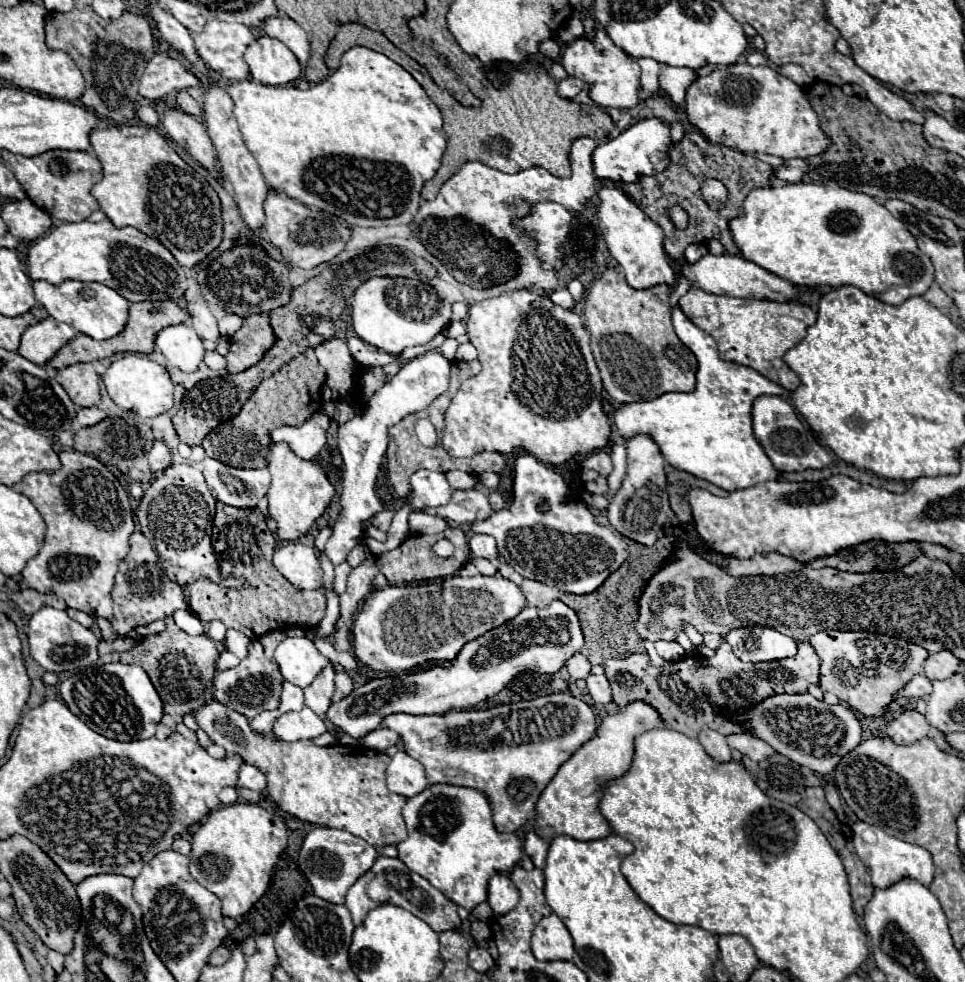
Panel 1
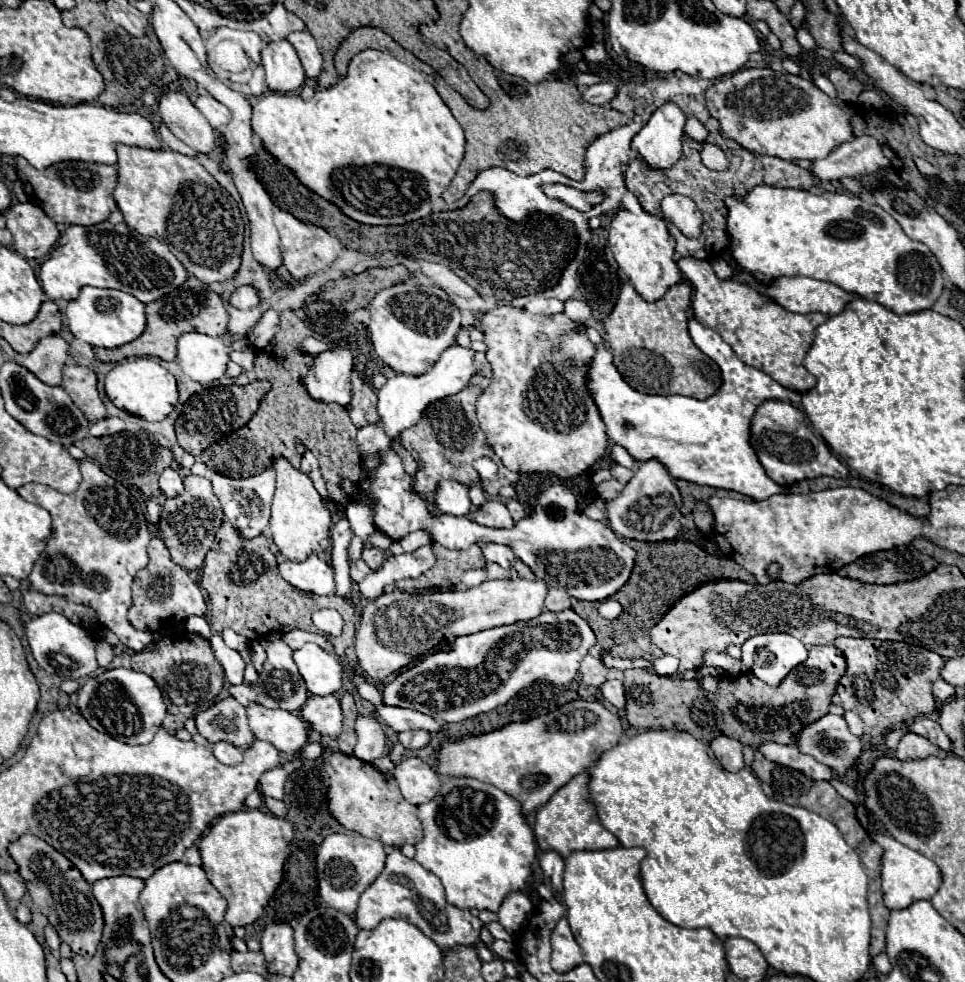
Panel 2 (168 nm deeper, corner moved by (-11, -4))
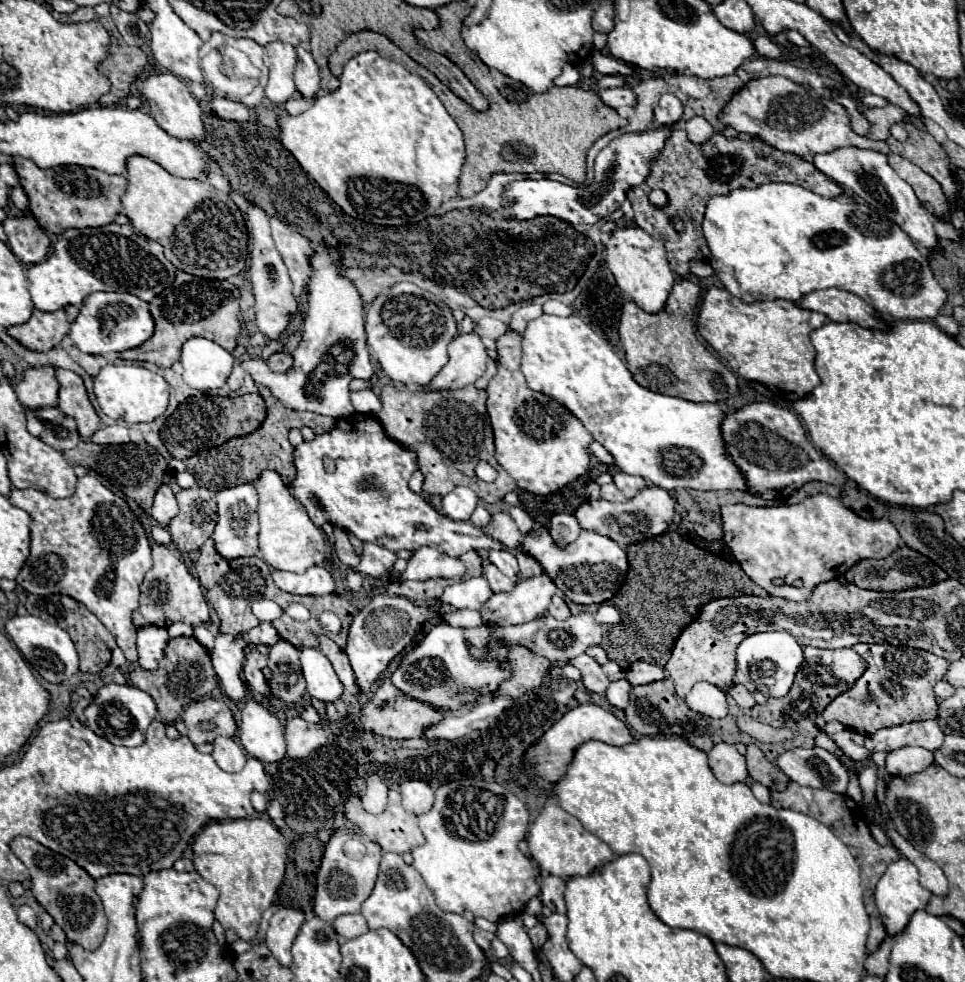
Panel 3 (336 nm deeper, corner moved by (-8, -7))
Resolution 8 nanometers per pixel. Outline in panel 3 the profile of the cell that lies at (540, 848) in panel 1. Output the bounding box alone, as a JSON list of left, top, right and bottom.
[540,875,566,915]

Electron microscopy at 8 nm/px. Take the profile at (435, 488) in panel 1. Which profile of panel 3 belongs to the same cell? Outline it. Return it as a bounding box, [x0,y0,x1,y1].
[442,487,478,521]

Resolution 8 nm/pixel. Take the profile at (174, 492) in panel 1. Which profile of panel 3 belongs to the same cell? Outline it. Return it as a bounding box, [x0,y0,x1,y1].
[168,487,218,551]

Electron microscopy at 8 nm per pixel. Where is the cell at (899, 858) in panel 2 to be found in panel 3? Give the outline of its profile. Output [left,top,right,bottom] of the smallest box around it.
[874,857,932,937]

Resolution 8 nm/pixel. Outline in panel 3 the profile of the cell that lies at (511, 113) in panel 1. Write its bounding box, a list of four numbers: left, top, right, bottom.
[330,23,626,197]

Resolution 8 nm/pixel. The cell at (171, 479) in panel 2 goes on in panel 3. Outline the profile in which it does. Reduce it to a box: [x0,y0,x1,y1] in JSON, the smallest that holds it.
[150,485,178,525]

